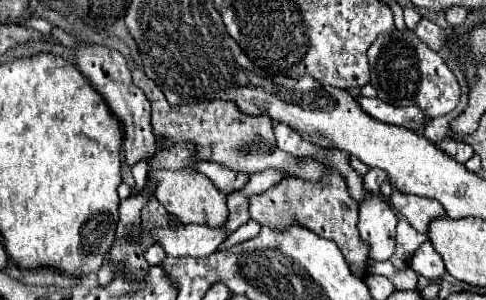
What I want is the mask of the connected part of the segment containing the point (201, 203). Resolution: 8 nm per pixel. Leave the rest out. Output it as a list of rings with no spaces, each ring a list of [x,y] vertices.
[[[153,169],[151,171],[155,185],[153,197],[167,209],[171,217],[175,217],[181,225],[207,225],[207,227],[221,227],[227,219],[227,197],[221,193],[211,179],[197,171],[167,171],[167,169]]]

